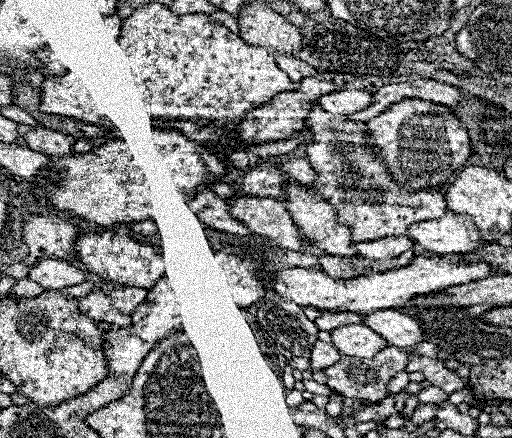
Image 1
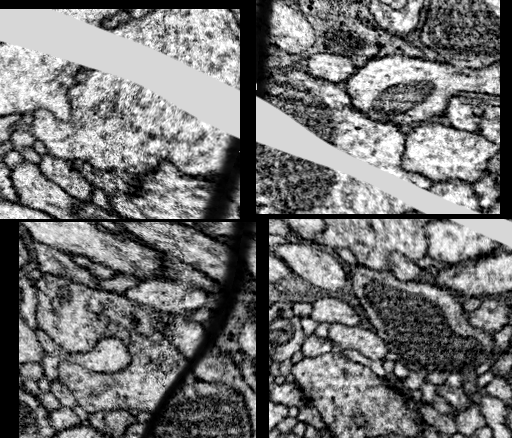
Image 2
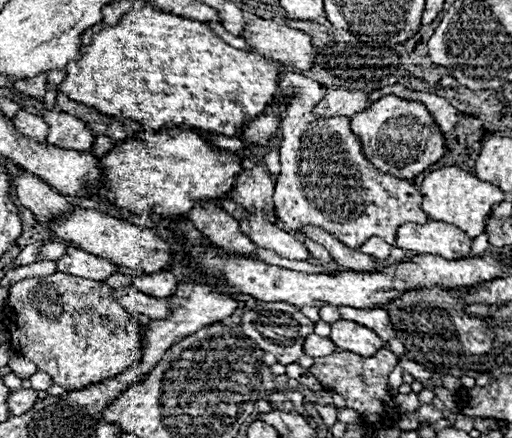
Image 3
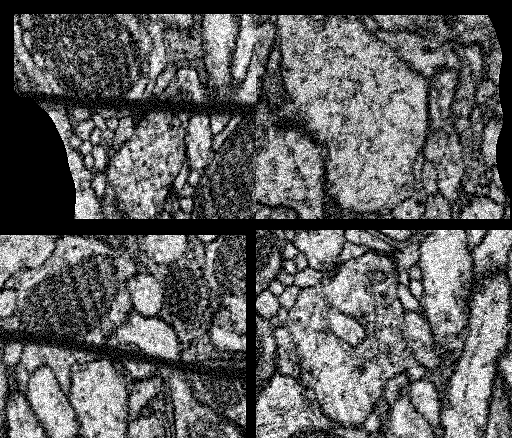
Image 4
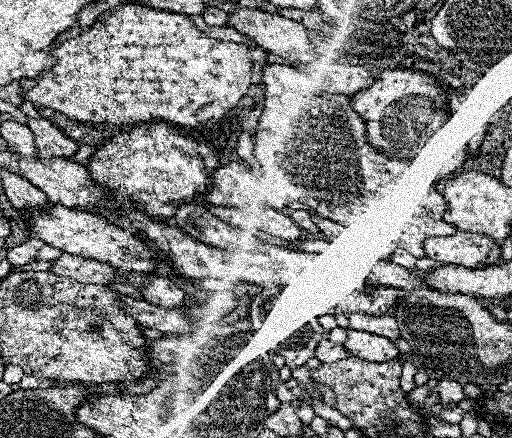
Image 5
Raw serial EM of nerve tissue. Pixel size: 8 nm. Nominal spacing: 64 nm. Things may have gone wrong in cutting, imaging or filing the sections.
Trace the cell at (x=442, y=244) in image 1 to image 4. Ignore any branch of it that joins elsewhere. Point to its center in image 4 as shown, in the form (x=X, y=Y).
(x=58, y=420)

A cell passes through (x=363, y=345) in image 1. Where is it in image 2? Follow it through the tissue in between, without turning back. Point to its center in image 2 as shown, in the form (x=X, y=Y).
(x=349, y=338)

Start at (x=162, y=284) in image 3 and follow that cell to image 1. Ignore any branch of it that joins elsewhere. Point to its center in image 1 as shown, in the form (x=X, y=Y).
(x=128, y=300)

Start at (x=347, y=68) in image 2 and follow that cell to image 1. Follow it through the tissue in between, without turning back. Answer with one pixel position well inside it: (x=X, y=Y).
(x=346, y=102)

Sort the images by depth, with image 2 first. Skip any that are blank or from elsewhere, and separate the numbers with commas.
2, 4, 5, 3, 1

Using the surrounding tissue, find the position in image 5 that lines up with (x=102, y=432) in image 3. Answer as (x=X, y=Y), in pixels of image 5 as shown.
(x=82, y=434)

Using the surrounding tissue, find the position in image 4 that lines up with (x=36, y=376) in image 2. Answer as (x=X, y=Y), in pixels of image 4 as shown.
(x=298, y=271)

